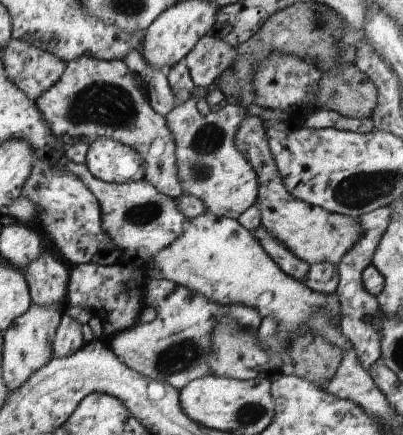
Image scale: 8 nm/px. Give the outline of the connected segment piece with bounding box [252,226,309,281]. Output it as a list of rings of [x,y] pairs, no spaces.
[[[259,226],[252,234],[259,240],[262,249],[277,264],[277,268],[288,276],[303,281],[309,271],[309,264],[294,256],[280,241],[277,241],[264,227]]]

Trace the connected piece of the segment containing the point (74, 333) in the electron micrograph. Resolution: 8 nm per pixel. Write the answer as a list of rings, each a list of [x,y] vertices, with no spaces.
[[[65,310],[62,312],[53,340],[54,357],[70,356],[85,345],[80,329],[81,325],[82,324],[68,316]]]

